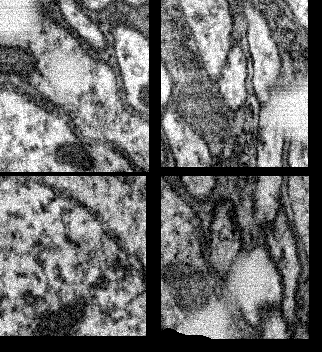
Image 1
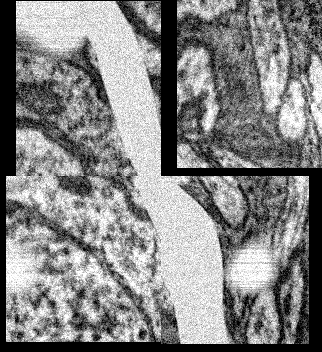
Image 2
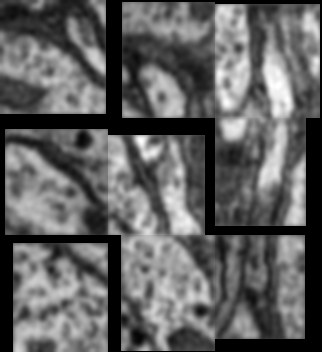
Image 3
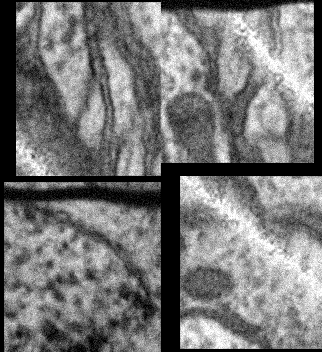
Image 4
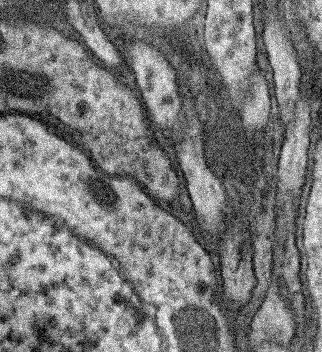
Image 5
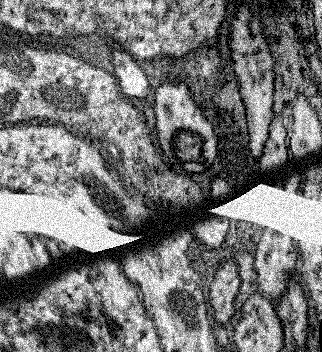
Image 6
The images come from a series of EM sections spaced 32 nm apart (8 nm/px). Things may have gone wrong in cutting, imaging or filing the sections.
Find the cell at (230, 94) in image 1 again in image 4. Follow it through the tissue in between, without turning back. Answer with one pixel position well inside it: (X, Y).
(91, 122)

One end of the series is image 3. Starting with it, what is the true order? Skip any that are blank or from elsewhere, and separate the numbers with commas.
3, 5, 4, 1, 2, 6

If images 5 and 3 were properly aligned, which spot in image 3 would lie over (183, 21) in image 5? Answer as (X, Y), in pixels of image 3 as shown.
(198, 47)

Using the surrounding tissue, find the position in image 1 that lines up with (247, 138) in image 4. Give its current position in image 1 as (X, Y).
(243, 303)

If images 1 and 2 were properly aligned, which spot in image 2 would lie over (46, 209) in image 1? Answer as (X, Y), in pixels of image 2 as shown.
(47, 250)

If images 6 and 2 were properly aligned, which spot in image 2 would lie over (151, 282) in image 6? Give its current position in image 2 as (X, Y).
(148, 296)

